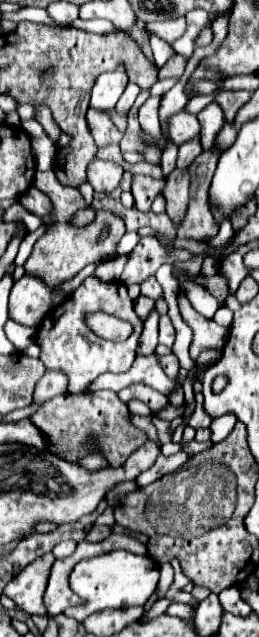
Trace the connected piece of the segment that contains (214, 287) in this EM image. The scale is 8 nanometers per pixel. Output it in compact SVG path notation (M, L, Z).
M217 274L217 276L213 276L213 278L209 278L209 280L203 280L201 276L197 278L197 282L199 284L203 284L215 298L217 298L217 302L219 302L219 306L223 306L225 299L227 298L227 294L231 294L229 292L229 288L227 288L227 280L221 276L221 274Z

